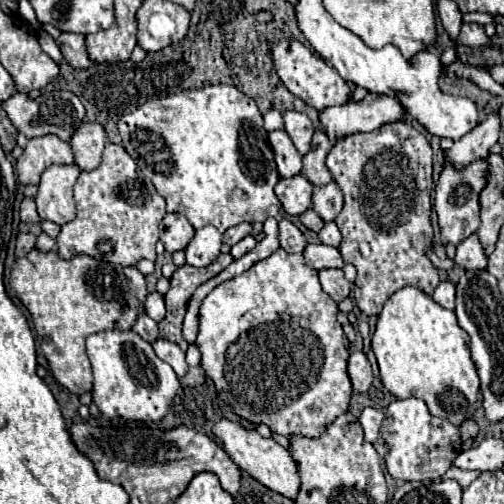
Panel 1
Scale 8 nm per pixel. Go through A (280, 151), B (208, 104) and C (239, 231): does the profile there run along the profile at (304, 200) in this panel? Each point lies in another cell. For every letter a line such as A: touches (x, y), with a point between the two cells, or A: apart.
A: touches (290, 177)
B: touches (276, 194)
C: apart

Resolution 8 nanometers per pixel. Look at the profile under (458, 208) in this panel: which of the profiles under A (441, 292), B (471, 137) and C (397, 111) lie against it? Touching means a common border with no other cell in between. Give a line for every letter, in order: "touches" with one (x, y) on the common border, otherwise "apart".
A: apart
B: touches (466, 164)
C: apart

